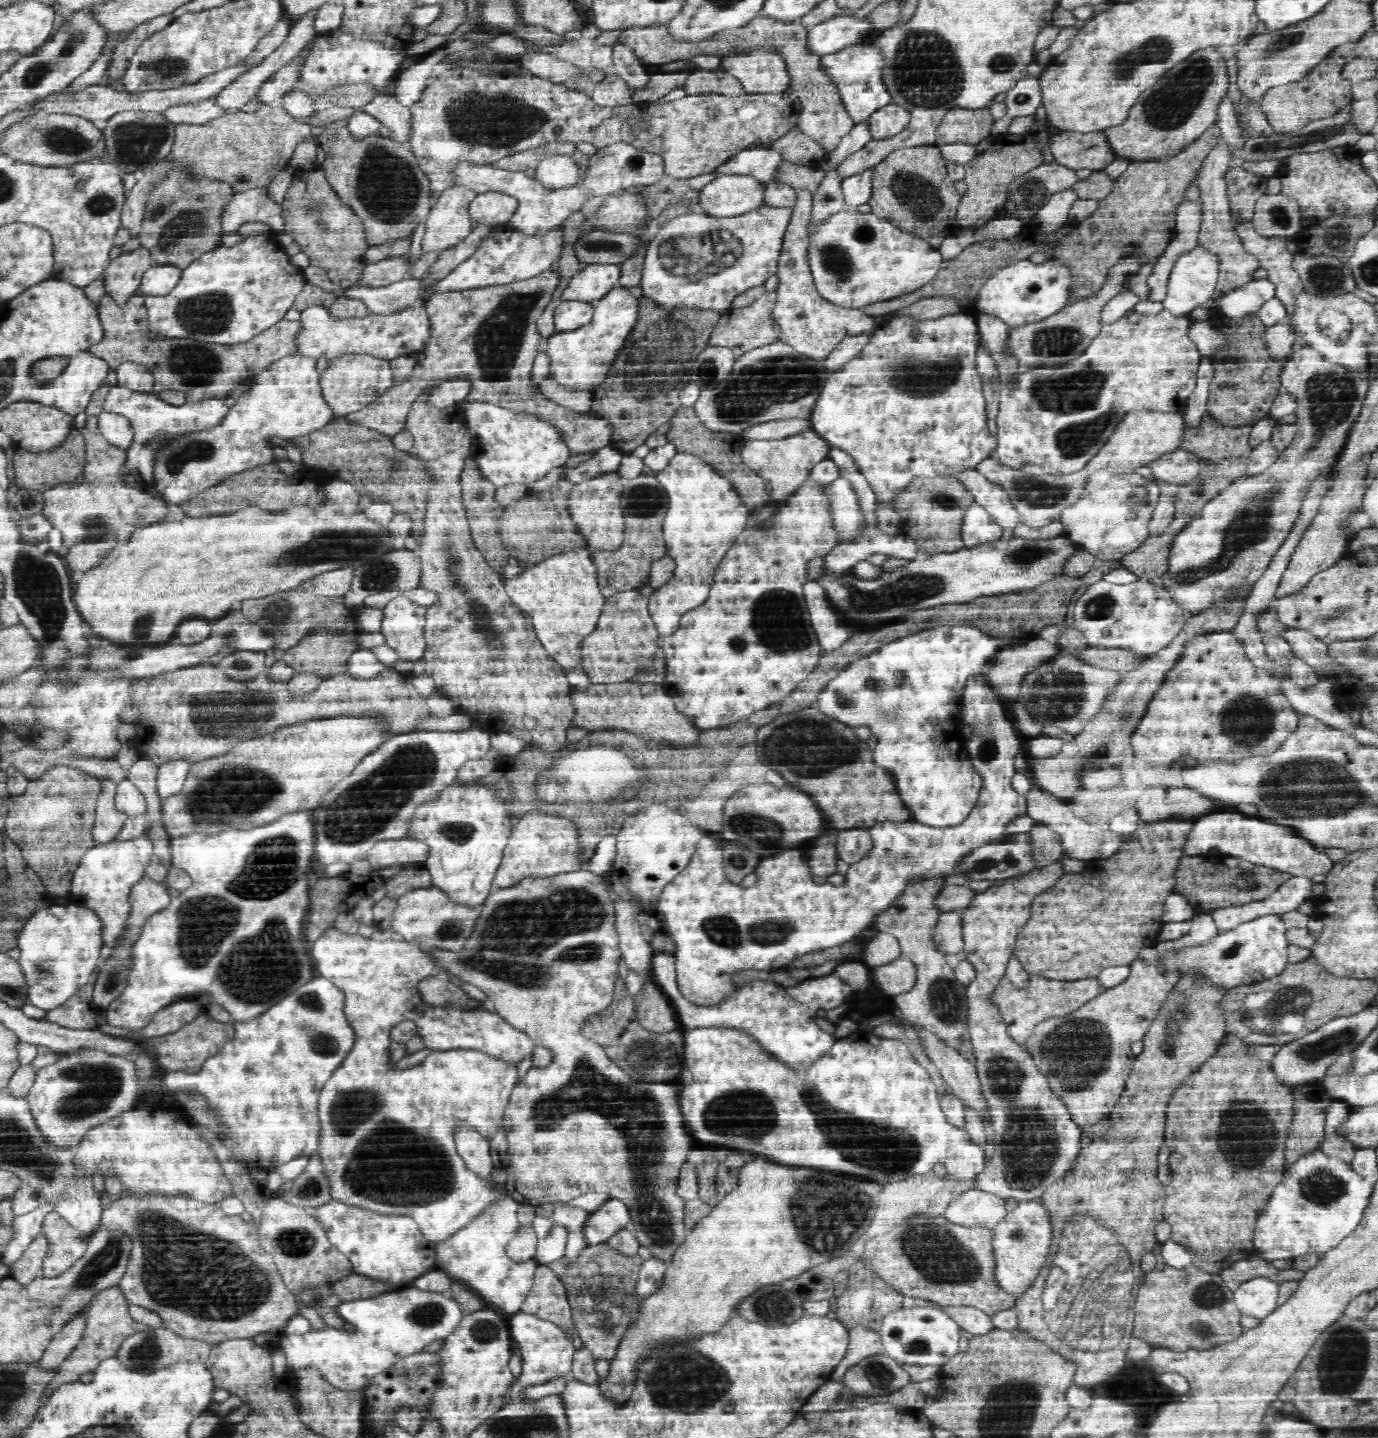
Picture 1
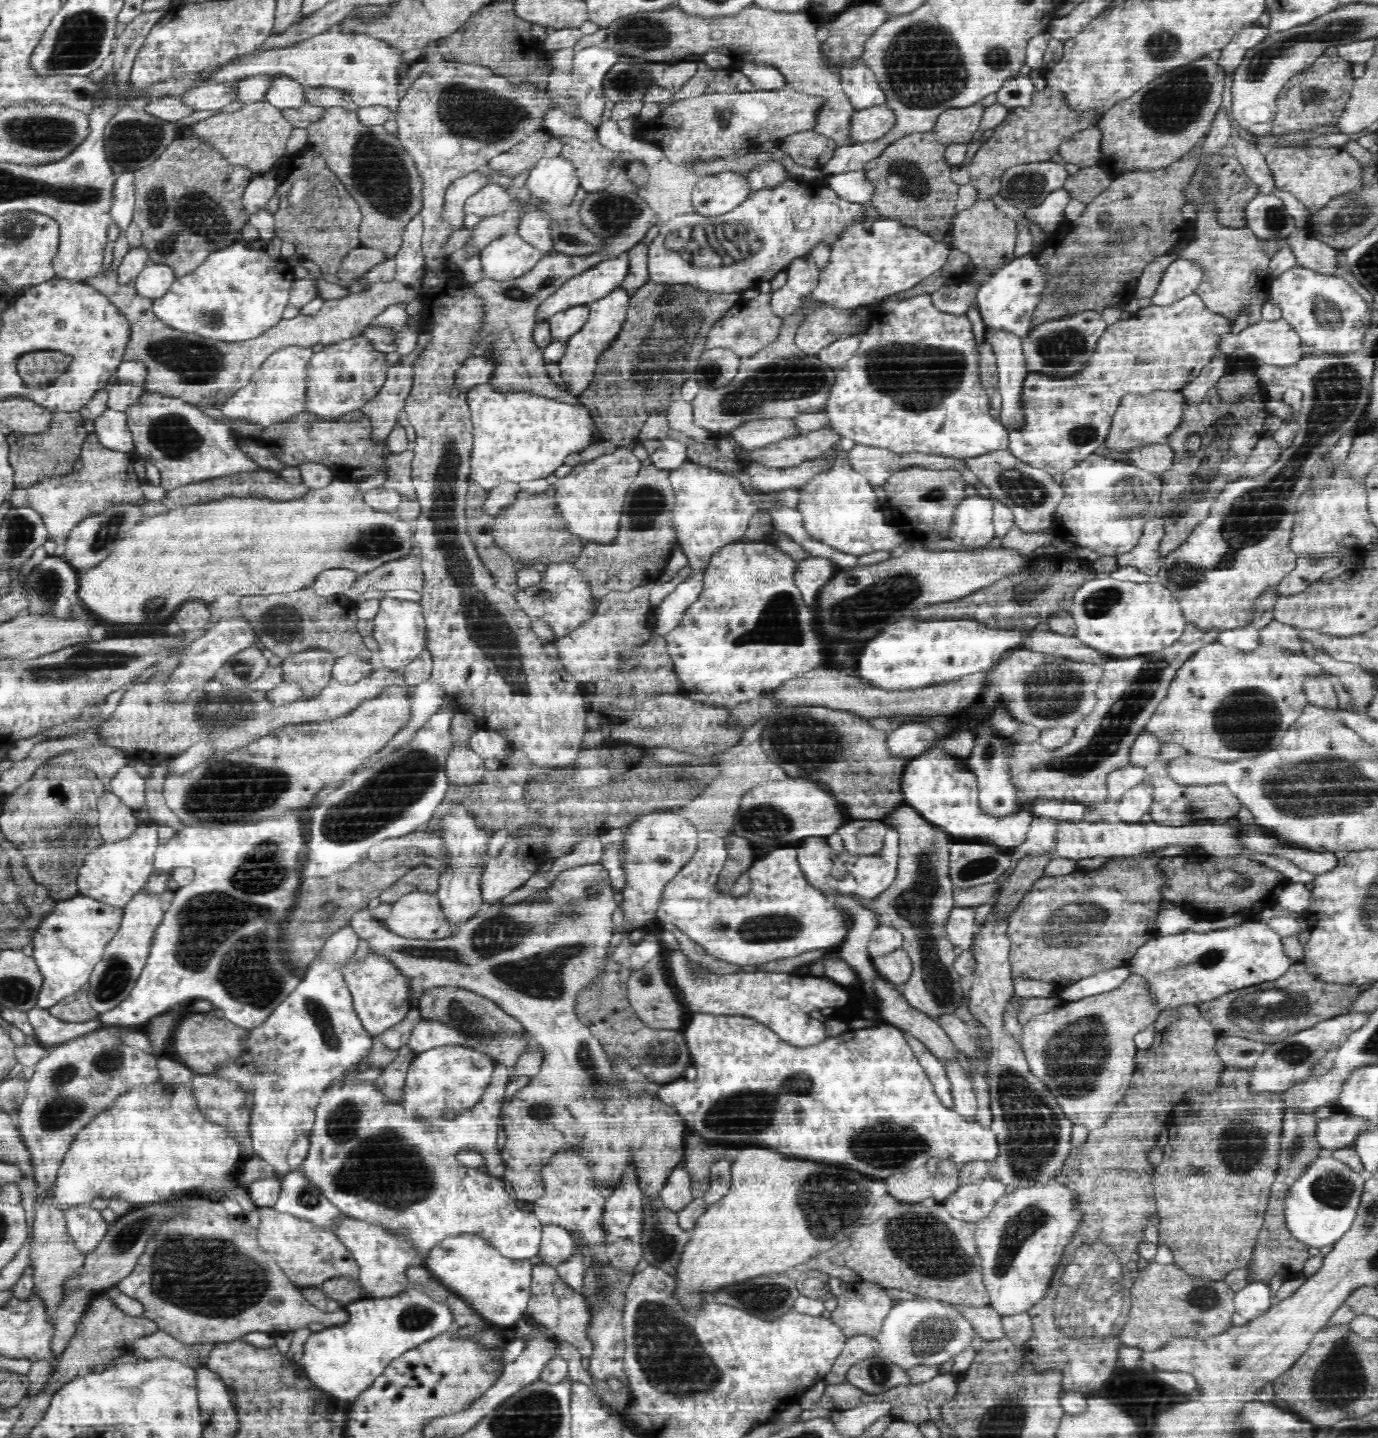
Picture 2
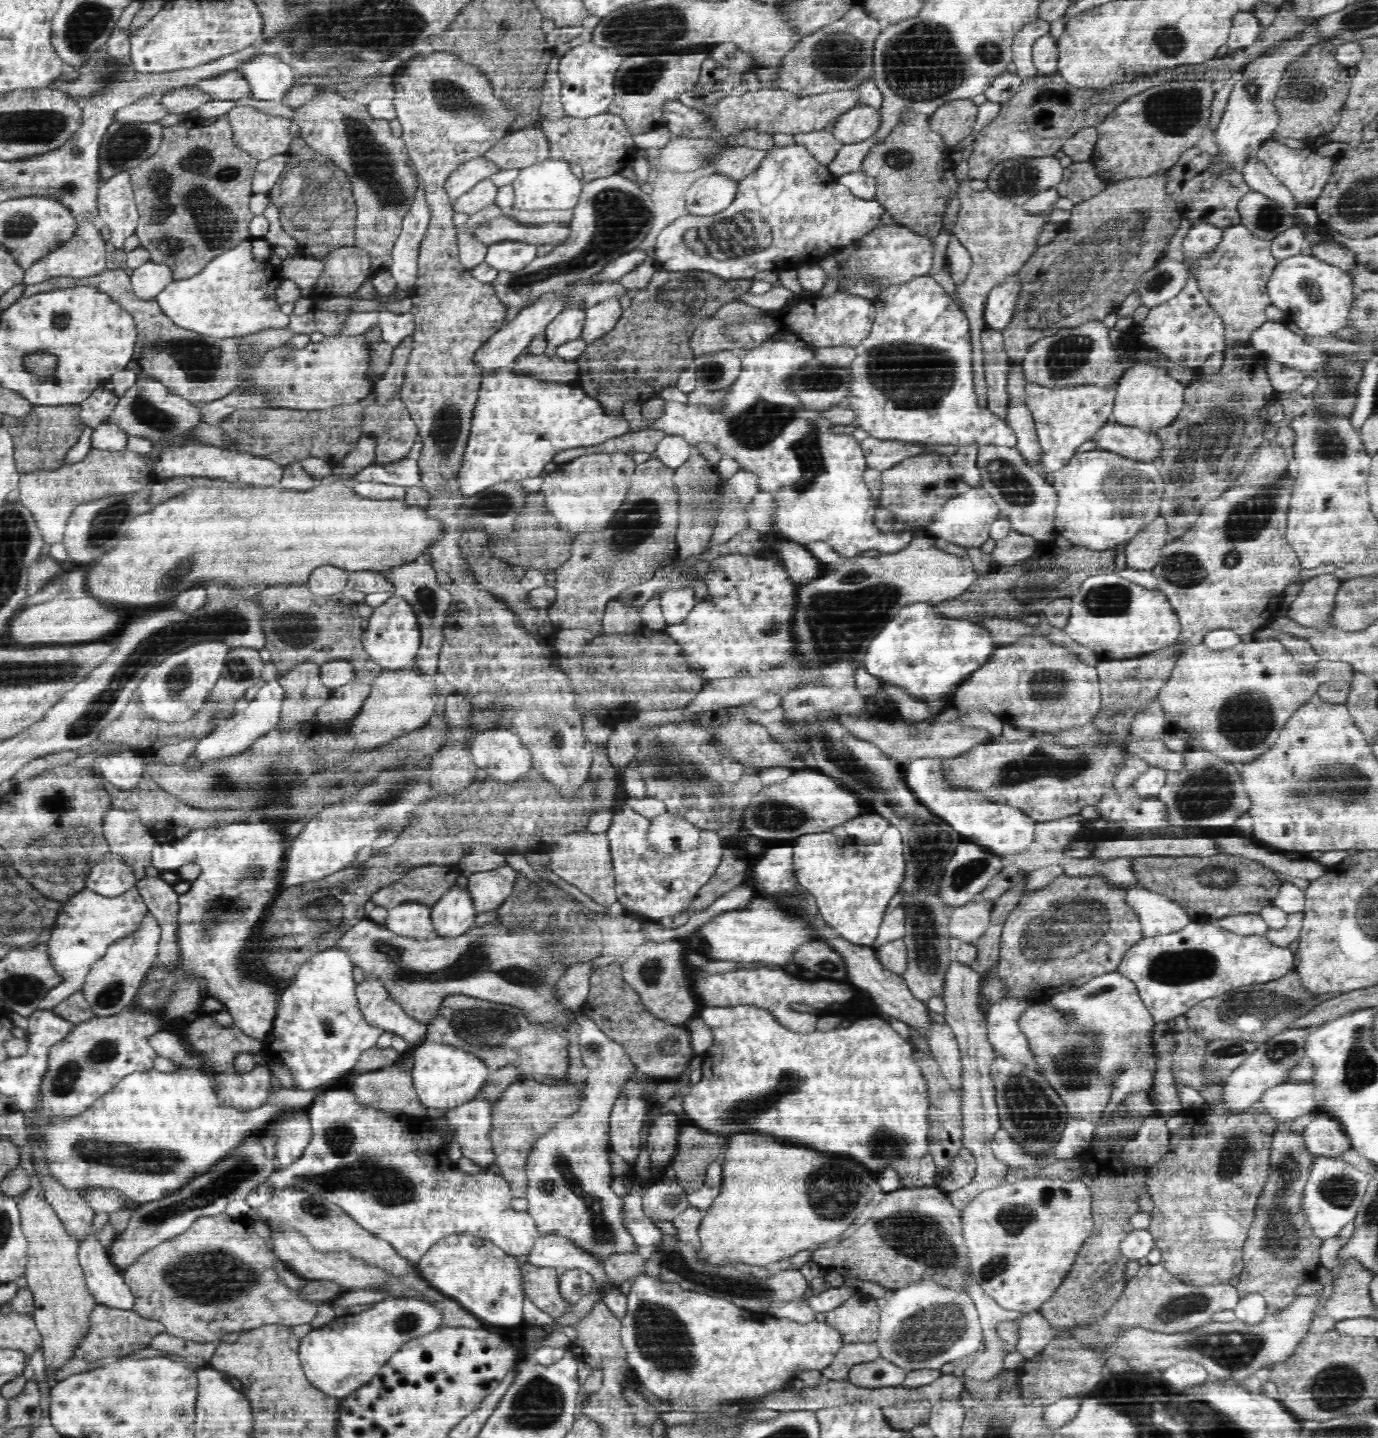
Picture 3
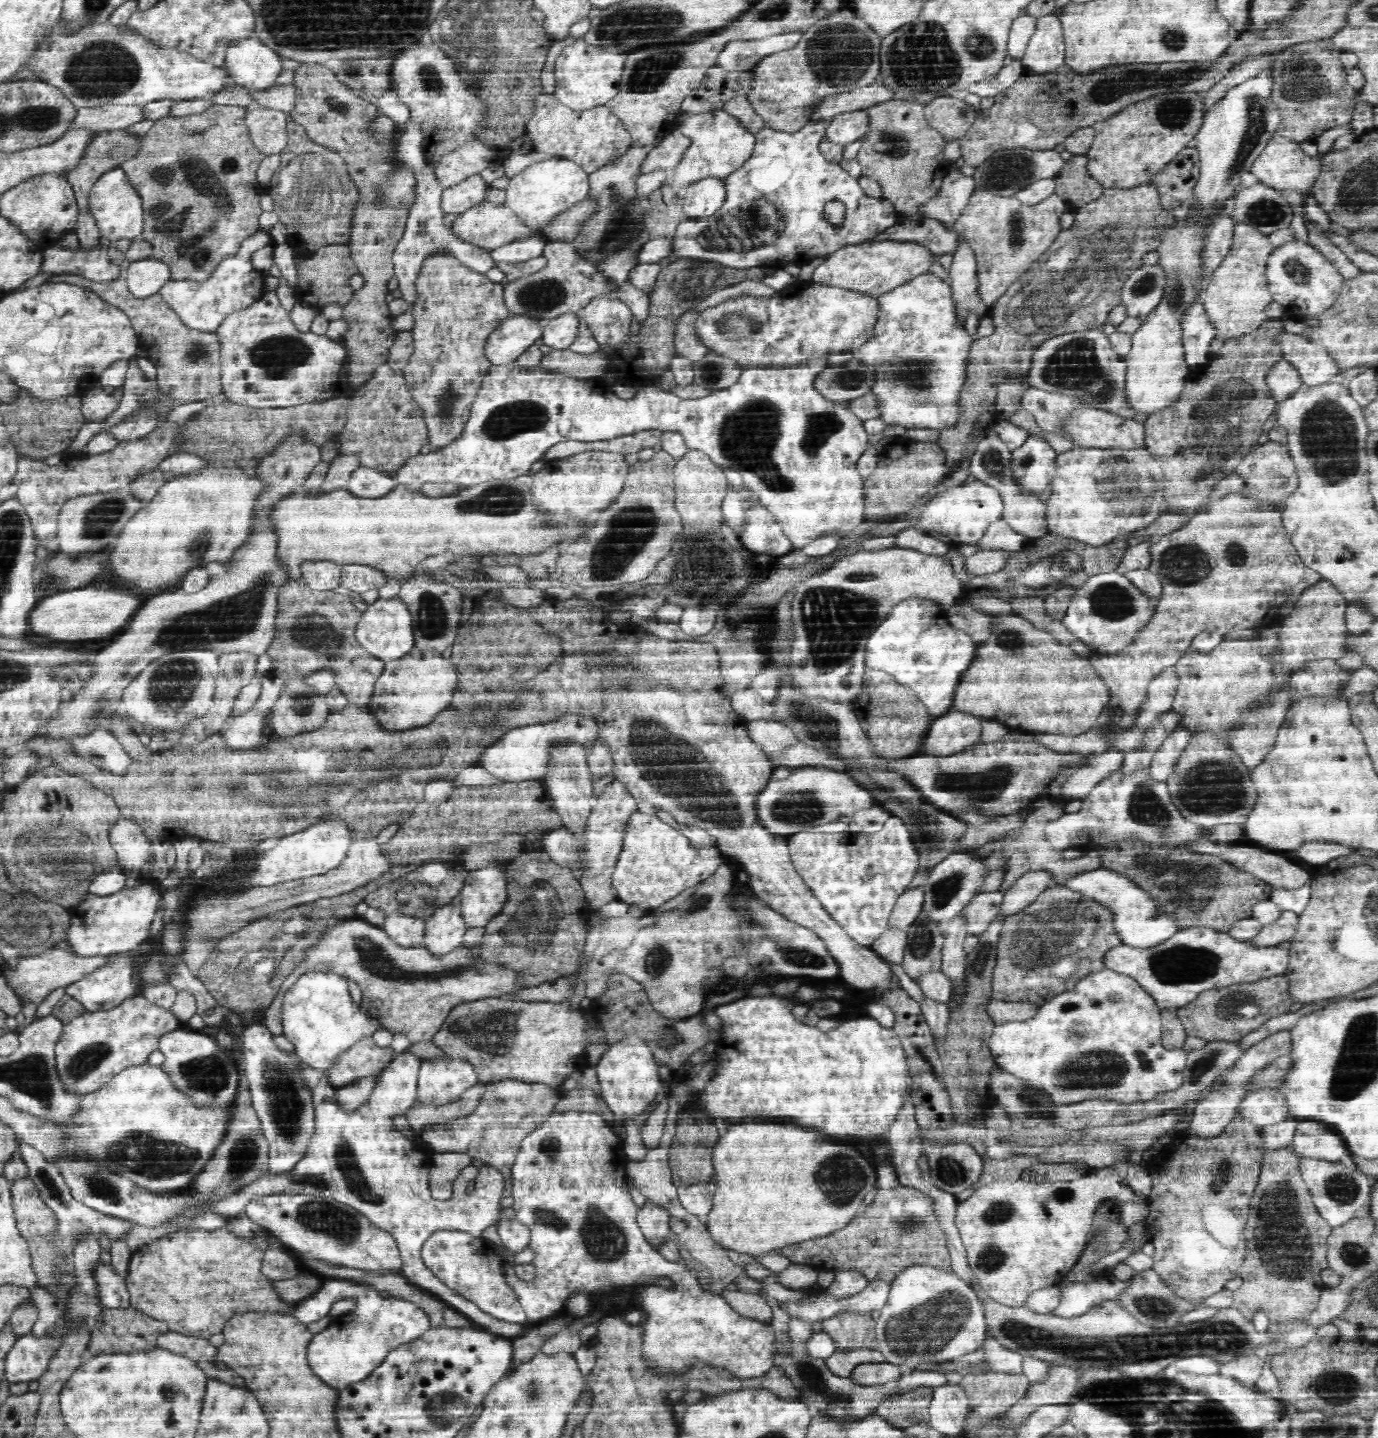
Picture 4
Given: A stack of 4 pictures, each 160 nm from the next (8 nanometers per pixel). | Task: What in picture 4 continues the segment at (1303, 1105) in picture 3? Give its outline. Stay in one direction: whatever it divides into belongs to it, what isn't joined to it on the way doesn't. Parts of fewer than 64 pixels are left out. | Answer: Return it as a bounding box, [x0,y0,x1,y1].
[1234,1088,1287,1129]

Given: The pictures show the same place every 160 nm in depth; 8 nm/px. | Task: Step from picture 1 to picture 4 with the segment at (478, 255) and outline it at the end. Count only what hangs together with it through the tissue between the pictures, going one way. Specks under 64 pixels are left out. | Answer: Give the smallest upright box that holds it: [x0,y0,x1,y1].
[491,234,549,262]

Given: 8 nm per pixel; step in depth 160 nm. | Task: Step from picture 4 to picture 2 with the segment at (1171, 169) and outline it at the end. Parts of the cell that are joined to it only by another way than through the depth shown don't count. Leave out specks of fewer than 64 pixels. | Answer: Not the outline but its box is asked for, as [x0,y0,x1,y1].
[1180,151,1259,228]

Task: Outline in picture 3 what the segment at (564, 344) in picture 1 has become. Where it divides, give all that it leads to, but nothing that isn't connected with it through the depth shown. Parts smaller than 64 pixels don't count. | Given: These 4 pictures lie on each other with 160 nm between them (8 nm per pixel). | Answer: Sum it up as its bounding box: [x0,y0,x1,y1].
[581,301,623,343]

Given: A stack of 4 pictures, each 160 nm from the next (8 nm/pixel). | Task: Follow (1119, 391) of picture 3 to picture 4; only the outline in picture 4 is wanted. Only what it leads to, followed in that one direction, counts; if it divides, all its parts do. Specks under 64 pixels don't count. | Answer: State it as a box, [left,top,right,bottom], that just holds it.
[1123,74,1281,416]

